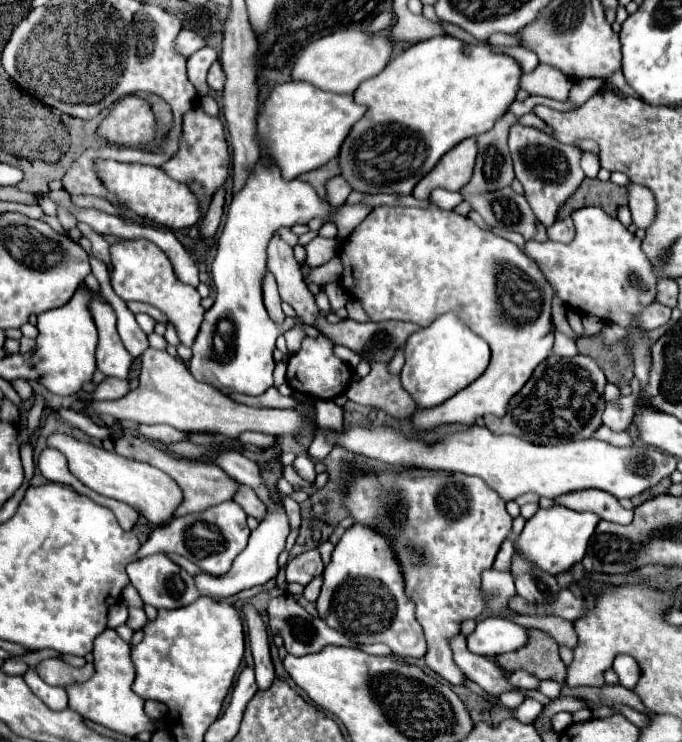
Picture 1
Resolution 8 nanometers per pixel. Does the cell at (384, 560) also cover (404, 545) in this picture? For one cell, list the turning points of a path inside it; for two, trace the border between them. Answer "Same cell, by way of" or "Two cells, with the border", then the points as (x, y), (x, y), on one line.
Two cells, with the border (378, 531), (393, 539), (394, 554), (397, 554), (405, 580)

